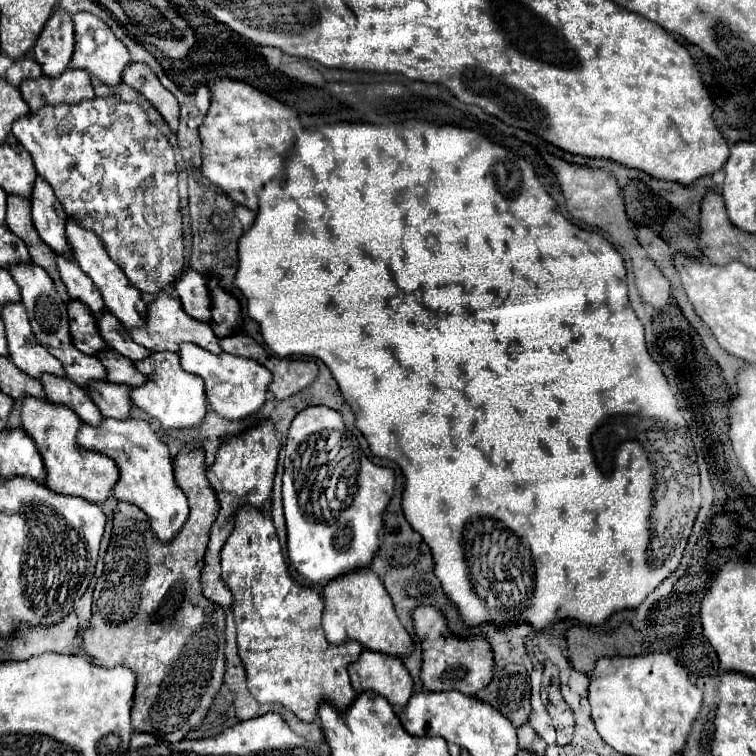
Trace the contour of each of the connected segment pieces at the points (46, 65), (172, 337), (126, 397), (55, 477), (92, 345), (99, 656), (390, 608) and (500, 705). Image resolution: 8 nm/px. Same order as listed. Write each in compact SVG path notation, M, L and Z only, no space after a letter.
M56 10L46 22L34 46L34 58L46 78L58 78L74 54L74 24L64 10Z
M168 292L158 294L158 298L148 306L148 322L146 322L146 326L140 328L140 330L132 330L130 336L132 336L134 342L148 348L150 352L164 352L164 350L180 352L180 342L192 342L192 344L202 346L204 350L208 350L212 354L222 354L220 340L216 338L216 334L212 334L212 326L208 326L206 322L190 318L184 312L182 304L176 298L172 298Z
M92 382L88 386L88 394L92 396L94 404L100 408L104 418L116 418L116 420L128 420L132 410L132 398L130 398L128 386L118 386L112 382Z
M30 396L24 398L22 402L22 428L24 432L30 434L42 456L48 474L46 486L58 494L78 496L102 506L110 496L112 486L116 486L118 478L116 462L112 462L112 458L106 458L104 454L94 454L92 450L84 450L76 442L80 426L82 426L80 418L76 418L76 414L66 406L56 406L48 400L36 400Z
M70 300L68 316L70 316L70 334L80 352L98 356L108 348L106 342L100 338L100 330L96 330L94 314L82 302Z
M184 448L178 458L174 460L174 478L178 482L178 486L184 490L186 498L188 498L188 504L190 504L190 516L184 524L184 528L180 530L180 534L172 540L172 544L162 544L152 528L150 528L150 522L148 518L136 508L136 506L130 506L130 504L124 504L124 502L118 502L116 506L116 512L114 512L114 530L112 530L112 540L110 540L110 546L108 546L108 552L106 552L106 566L104 566L104 574L102 578L98 578L96 582L96 590L94 590L94 604L92 604L92 620L90 620L90 626L84 630L84 650L86 654L102 668L114 668L114 666L128 666L134 674L136 674L136 698L132 702L132 728L134 732L148 732L156 738L162 738L162 740L168 740L172 744L176 742L182 742L186 738L186 734L198 726L210 706L214 704L218 692L220 692L220 686L222 686L222 678L224 678L224 610L218 608L216 604L212 602L206 602L206 598L202 596L202 590L200 590L200 574L202 574L202 566L204 566L204 552L206 552L206 544L208 544L208 534L210 534L210 528L218 516L218 500L216 500L216 494L214 490L210 488L210 482L206 478L206 468L204 468L204 450L188 450Z
M372 568L358 570L354 574L346 574L324 588L324 616L322 626L326 632L326 640L330 644L344 644L348 640L360 642L364 648L372 652L382 652L396 658L406 658L414 652L414 642L406 628L400 624L394 604L384 588L384 584L376 578Z
M496 666L492 682L476 694L482 702L492 704L502 712L514 728L520 728L530 718L530 676L524 666Z

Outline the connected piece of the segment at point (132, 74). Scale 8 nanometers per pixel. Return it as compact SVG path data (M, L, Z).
M130 64L122 72L122 82L140 92L156 110L178 110L176 98L158 82L156 74L144 64Z

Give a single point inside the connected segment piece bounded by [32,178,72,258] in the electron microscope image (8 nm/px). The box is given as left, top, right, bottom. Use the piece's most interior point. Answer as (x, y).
(47, 214)

